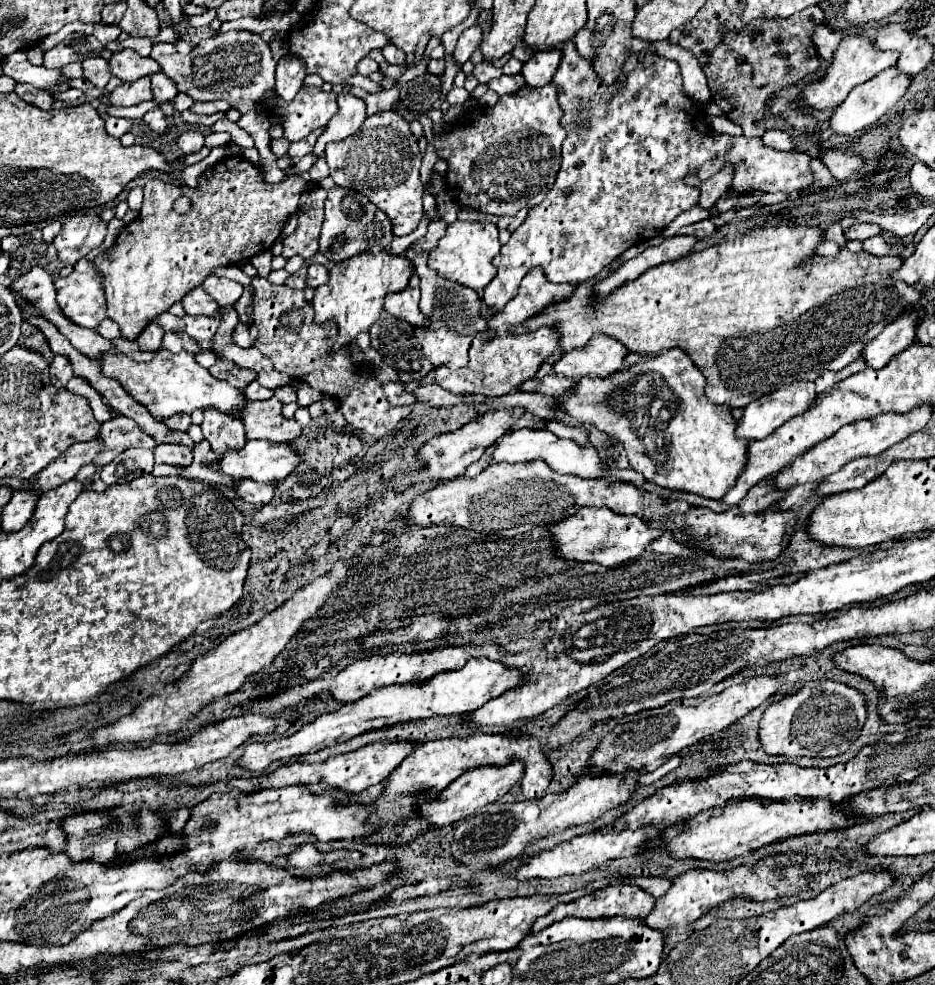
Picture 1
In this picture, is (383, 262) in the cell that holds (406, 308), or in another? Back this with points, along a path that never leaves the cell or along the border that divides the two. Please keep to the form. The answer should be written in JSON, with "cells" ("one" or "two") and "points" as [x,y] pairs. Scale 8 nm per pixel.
{"cells":"two","points":[[384,310],[385,297],[389,293],[404,291],[405,289],[407,289],[410,278],[414,274]]}

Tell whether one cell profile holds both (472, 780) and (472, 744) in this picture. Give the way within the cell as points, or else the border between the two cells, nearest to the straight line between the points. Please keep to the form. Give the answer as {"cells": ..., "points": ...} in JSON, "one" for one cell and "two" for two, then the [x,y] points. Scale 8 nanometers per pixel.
{"cells":"two","points":[[436,796],[439,796],[439,793],[442,793],[457,777],[462,776],[463,773],[471,769],[484,766],[502,767],[512,762]]}

